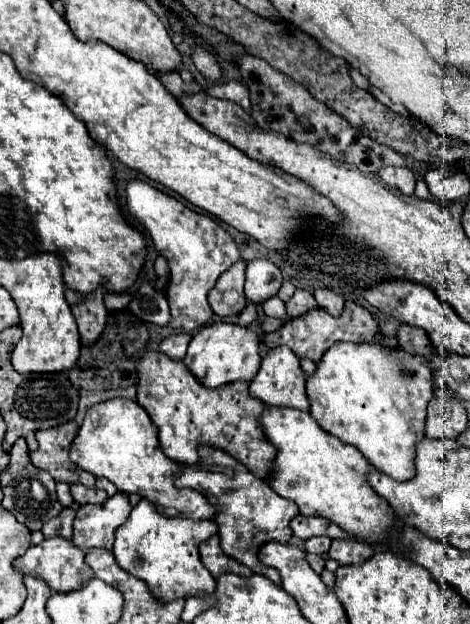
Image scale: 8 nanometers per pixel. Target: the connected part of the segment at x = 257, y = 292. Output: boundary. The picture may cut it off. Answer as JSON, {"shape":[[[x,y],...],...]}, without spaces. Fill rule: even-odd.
{"shape":[[[252,260],[246,266],[246,298],[262,304],[276,296],[282,286],[282,272],[270,260]]]}

